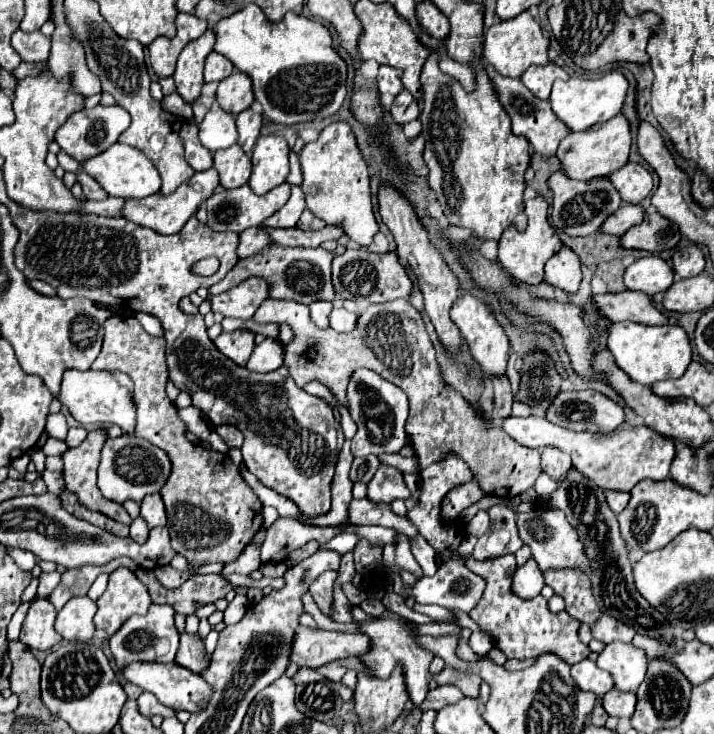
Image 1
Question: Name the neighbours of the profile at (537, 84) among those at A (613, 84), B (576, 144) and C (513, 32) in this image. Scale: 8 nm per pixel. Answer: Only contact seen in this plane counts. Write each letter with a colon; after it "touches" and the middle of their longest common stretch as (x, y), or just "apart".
A: touches (555, 81)
B: apart
C: touches (533, 65)

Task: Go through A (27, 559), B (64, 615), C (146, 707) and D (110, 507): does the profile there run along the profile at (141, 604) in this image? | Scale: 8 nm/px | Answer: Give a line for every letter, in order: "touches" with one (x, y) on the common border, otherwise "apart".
A: apart
B: touches (94, 615)
C: apart
D: apart

